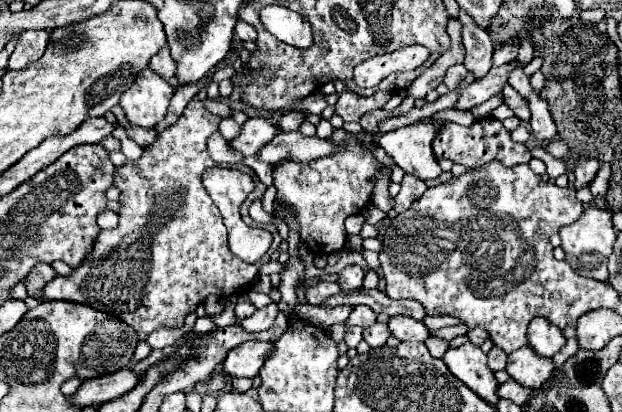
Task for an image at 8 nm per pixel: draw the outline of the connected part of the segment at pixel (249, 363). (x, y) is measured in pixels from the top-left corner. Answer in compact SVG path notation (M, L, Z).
M248 340L240 346L236 346L232 352L228 352L224 360L224 372L228 376L244 376L254 378L258 370L264 366L268 356L274 350L274 342L260 342L260 340Z

